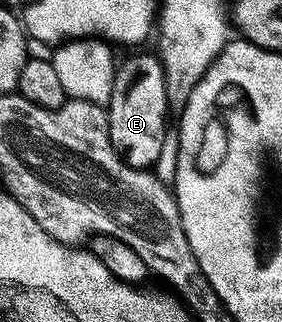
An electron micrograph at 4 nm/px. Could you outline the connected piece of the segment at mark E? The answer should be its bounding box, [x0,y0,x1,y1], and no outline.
[107,53,169,169]

